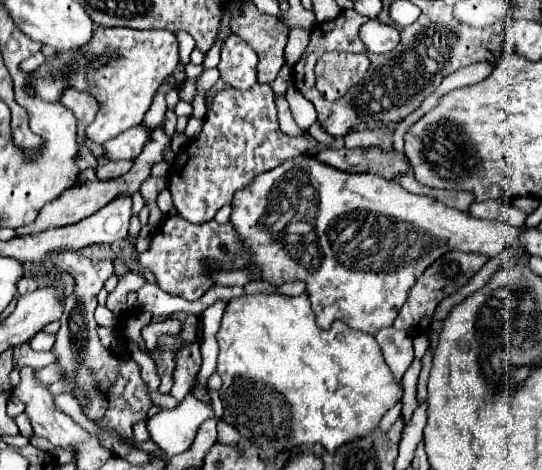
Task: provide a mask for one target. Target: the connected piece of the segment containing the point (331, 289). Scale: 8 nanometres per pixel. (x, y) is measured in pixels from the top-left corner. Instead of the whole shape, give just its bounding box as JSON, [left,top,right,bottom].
[231,155,519,335]

